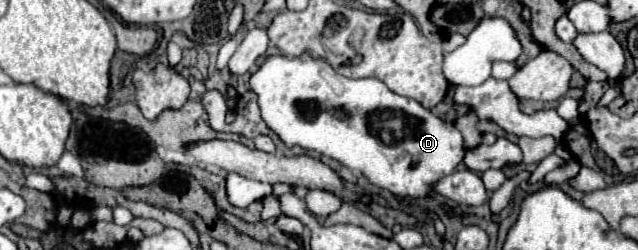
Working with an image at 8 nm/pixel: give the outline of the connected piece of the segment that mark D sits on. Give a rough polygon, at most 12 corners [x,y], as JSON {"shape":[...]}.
{"shape":[[308,54],[250,78],[264,122],[396,196],[466,151],[453,123]]}

